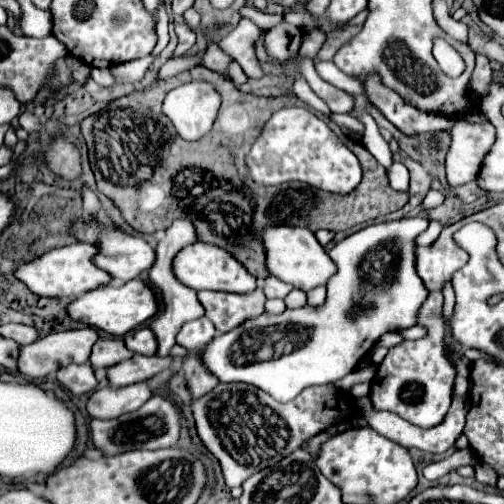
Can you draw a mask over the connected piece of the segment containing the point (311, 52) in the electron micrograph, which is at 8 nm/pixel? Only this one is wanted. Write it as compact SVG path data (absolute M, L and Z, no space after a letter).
M319 29L306 31L303 40L303 44L301 44L301 50L299 50L299 60L301 58L315 58L317 56L317 52L323 48L323 44L325 44L325 40L327 40L327 36L321 32Z

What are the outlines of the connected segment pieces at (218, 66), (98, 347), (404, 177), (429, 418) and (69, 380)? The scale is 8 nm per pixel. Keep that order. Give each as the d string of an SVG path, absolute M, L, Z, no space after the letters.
M204 31L203 34L207 40L206 55L203 57L202 63L206 68L218 73L226 74L227 66L231 62L232 58L225 54L217 45L217 43L211 39L209 32Z
M105 338L105 340L95 342L89 362L93 364L93 368L99 368L99 366L109 368L131 356L133 356L133 352L127 350L127 346L121 338Z
M393 160L393 164L387 168L389 182L395 190L407 190L409 188L409 170L405 164Z
M431 292L423 308L419 310L419 324L423 324L429 330L429 334L423 340L405 340L403 344L391 348L385 360L379 364L377 376L371 382L369 398L377 410L395 412L403 420L419 428L433 428L439 422L443 422L451 404L455 380L455 368L447 358L447 346L451 344L457 352L461 352L461 346L453 338L445 336L441 310L443 294Z
M69 364L57 372L57 380L73 394L89 394L97 388L97 380L93 376L91 364Z

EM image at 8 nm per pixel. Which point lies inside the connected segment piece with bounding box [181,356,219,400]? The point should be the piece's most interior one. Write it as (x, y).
(199, 381)

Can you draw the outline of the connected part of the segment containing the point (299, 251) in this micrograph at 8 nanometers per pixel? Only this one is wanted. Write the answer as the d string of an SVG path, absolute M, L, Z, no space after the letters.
M273 226L263 232L263 244L267 250L267 268L279 280L293 284L295 288L309 292L311 288L325 286L327 280L335 274L337 266L317 242L315 234L299 226Z

